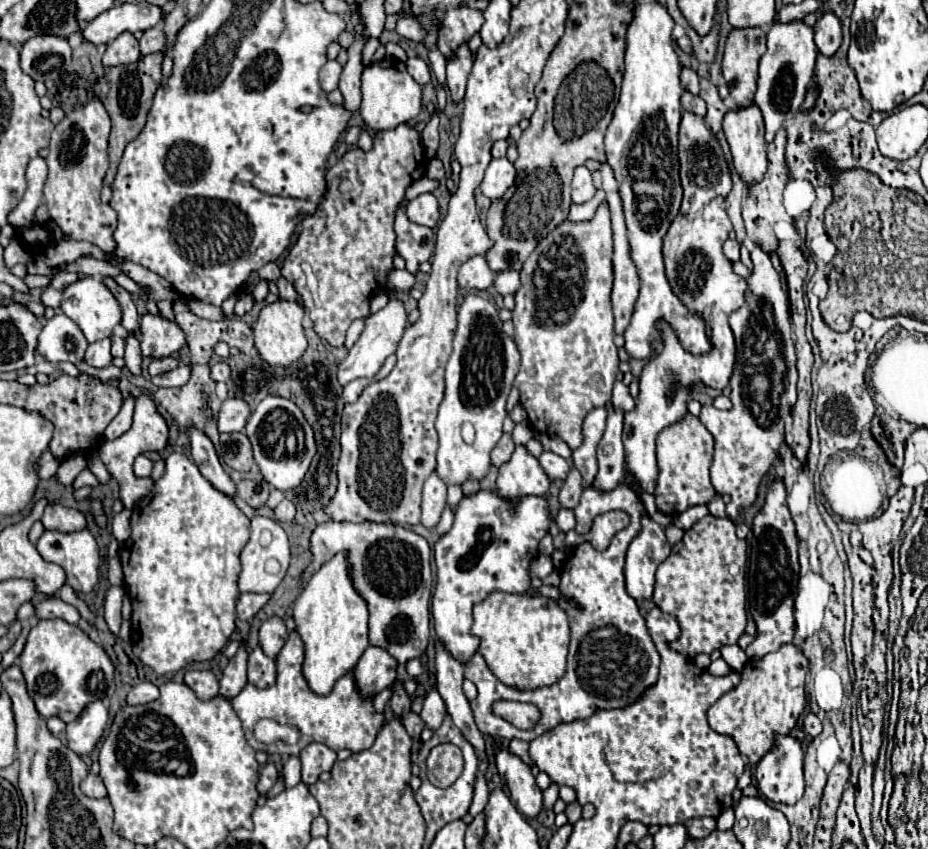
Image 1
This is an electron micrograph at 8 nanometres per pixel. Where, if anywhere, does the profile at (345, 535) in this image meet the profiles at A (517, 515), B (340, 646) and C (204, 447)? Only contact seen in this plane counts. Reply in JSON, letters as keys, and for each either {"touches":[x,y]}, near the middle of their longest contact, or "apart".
{"A":{"touches":[433,582]},"B":{"touches":[352,586]},"C":"apart"}

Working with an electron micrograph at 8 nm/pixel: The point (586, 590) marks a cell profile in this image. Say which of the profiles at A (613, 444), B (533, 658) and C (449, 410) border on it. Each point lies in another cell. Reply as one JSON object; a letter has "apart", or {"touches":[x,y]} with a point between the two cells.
{"A":{"touches":[607,490]},"B":{"touches":[537,686]},"C":"apart"}

